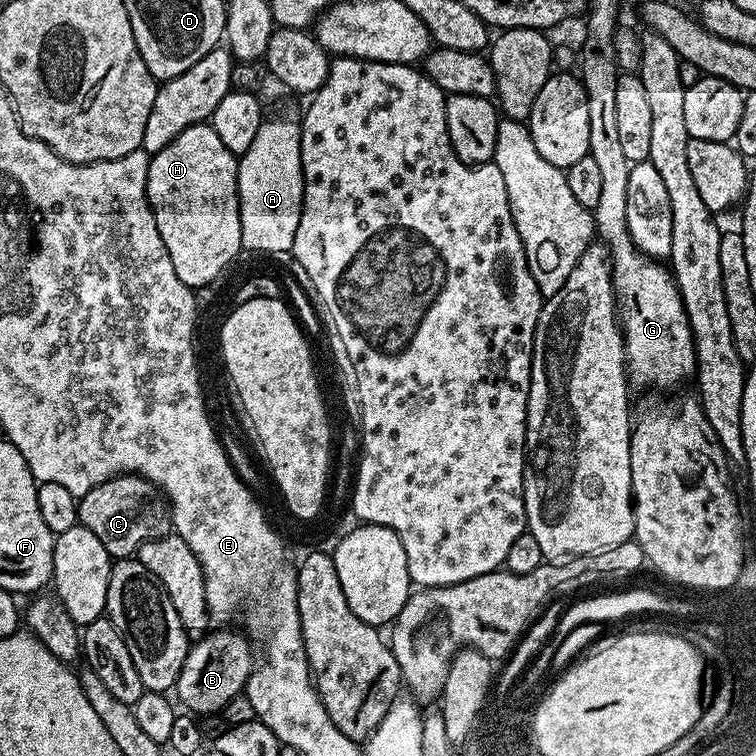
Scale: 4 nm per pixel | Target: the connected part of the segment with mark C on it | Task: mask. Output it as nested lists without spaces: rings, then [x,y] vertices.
[[[115,476],[79,497],[78,523],[95,534],[113,558],[135,557],[142,542],[156,540],[173,531],[170,505],[163,492],[144,476]]]

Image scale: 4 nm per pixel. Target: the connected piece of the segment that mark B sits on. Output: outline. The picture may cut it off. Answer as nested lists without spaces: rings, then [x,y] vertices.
[[[209,631],[189,647],[186,662],[182,662],[182,674],[178,674],[178,682],[174,689],[175,699],[181,705],[184,703],[188,707],[185,709],[192,714],[223,713],[224,707],[235,696],[243,693],[248,679],[252,677],[254,663],[252,664],[251,646],[253,647],[247,635],[239,636],[236,632]]]

